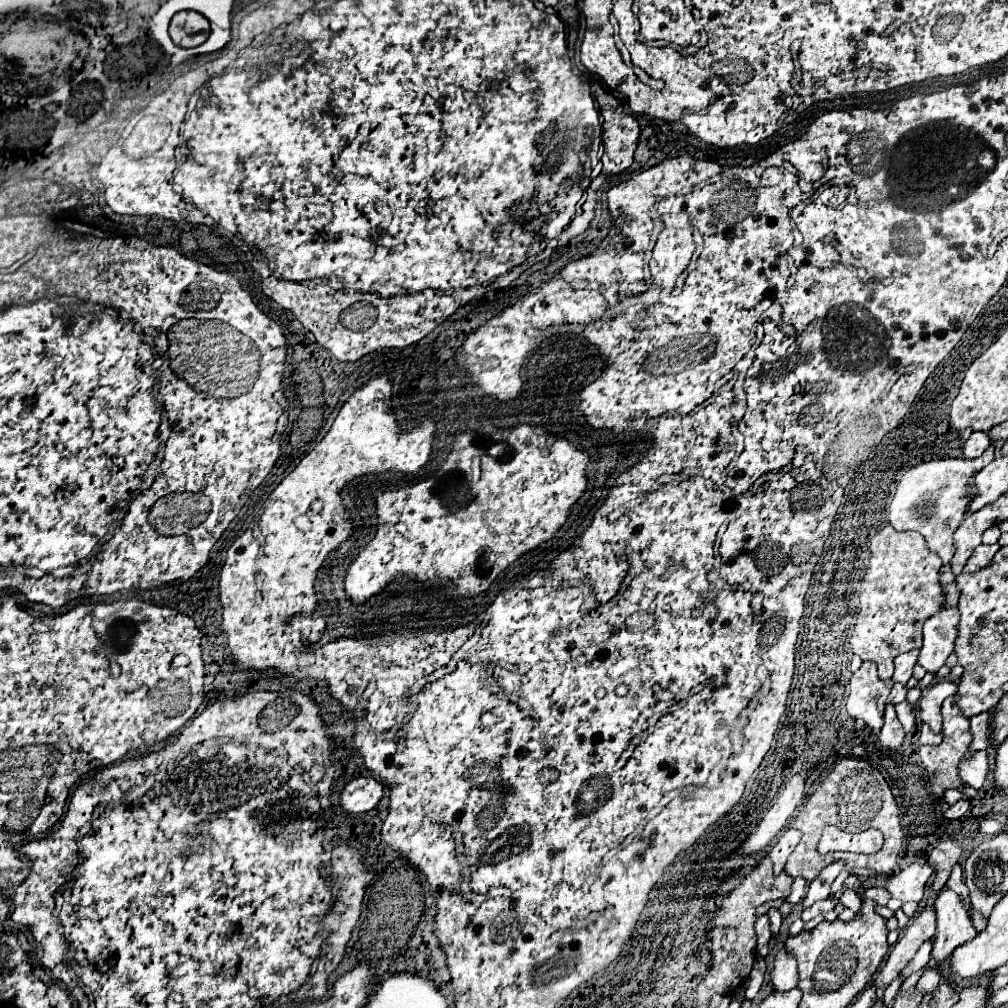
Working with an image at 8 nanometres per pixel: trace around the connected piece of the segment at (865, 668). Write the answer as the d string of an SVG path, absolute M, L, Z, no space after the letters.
M863 661L859 671L853 673L849 681L847 695L847 713L853 719L863 719L873 733L879 733L883 725L885 699L893 687L893 681L881 681L877 677L877 665L871 661Z

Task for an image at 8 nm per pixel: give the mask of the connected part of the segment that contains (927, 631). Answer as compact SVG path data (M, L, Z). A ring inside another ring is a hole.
M941 609L935 617L929 617L923 625L923 647L919 655L919 665L927 673L937 673L945 659L953 653L953 641L957 637L957 609Z

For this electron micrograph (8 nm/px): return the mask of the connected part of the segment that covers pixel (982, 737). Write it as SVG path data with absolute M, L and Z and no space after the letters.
M989 713L975 715L969 719L969 723L971 723L971 735L973 735L969 749L971 751L987 749L989 747Z

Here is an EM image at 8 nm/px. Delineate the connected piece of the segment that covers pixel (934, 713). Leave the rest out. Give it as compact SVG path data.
M941 681L927 687L919 699L919 715L935 733L941 733L941 705L953 693L957 693L957 683Z

